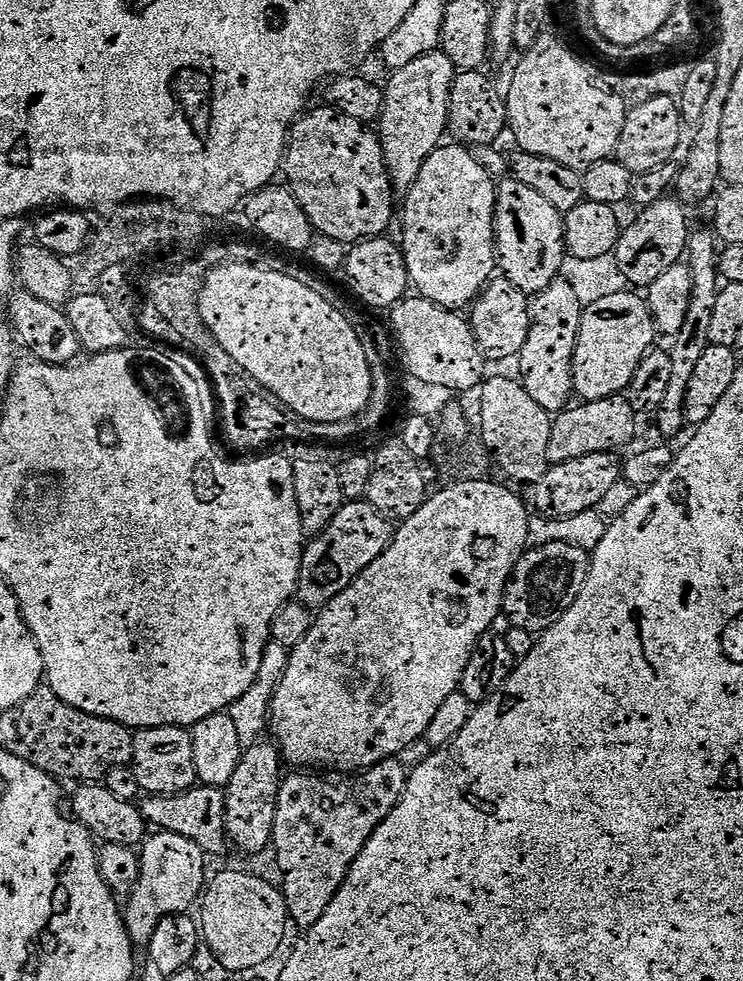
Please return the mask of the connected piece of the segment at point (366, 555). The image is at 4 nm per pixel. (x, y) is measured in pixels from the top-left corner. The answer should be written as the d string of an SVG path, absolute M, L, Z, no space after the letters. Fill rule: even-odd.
M363 499L344 503L330 522L330 526L326 526L319 536L307 541L300 567L299 603L313 610L319 610L329 604L335 596L342 594L342 590L346 590L346 586L354 583L362 574L362 570L366 570L366 566L373 564L387 550L388 543L394 538L394 532L388 527L390 527L388 517L383 516L373 504Z

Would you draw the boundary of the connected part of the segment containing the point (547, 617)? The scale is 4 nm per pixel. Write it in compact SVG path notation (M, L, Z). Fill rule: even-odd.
M562 542L529 547L524 557L516 563L516 569L508 580L508 589L504 591L503 615L516 628L524 632L543 634L547 628L554 626L570 606L582 594L582 586L588 580L590 556L578 546Z

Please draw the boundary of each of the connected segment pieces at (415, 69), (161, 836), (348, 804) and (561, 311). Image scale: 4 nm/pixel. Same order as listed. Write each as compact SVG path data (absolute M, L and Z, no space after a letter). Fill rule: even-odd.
M439 50L430 54L422 54L422 58L414 58L410 66L402 66L391 73L392 76L384 88L384 109L378 121L378 135L382 154L386 162L388 177L392 180L392 187L397 193L407 194L412 189L426 158L434 154L434 150L441 147L443 136L448 132L448 107L452 84L456 81L458 69L446 58L446 54Z
M156 830L145 839L138 855L140 877L130 896L136 900L142 896L142 910L145 914L141 916L141 922L154 926L163 916L191 913L192 903L201 899L210 879L209 853L204 852L202 846L198 846L190 838L182 838L182 834Z
M399 759L384 760L372 768L365 768L363 772L353 775L349 784L331 784L323 780L320 774L285 775L280 782L278 798L276 799L276 813L274 814L274 830L272 831L271 847L276 848L276 864L284 875L282 891L286 898L288 914L293 925L300 930L313 928L326 914L332 899L344 885L348 877L348 869L358 858L358 854L366 846L374 830L396 808L400 795L404 792L406 783L406 768L400 765Z
M561 278L553 280L550 286L546 286L546 290L535 293L531 305L532 325L526 346L522 346L518 357L518 379L526 394L530 394L530 398L534 398L534 402L538 402L542 410L559 414L574 400L572 363L574 350L578 346L578 330L584 308L574 288Z

